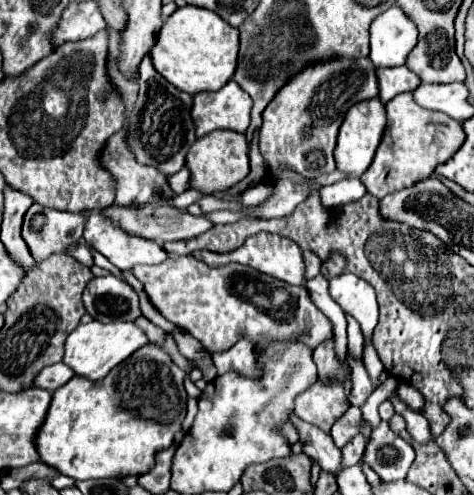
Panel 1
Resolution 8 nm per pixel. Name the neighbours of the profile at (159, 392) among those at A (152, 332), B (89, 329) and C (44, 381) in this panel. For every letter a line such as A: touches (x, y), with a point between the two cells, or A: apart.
A: touches (154, 344)
B: touches (111, 368)
C: touches (64, 383)

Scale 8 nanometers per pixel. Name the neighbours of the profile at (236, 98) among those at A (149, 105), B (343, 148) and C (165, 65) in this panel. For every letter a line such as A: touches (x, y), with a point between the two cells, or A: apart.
A: touches (192, 119)
B: apart
C: touches (212, 90)

